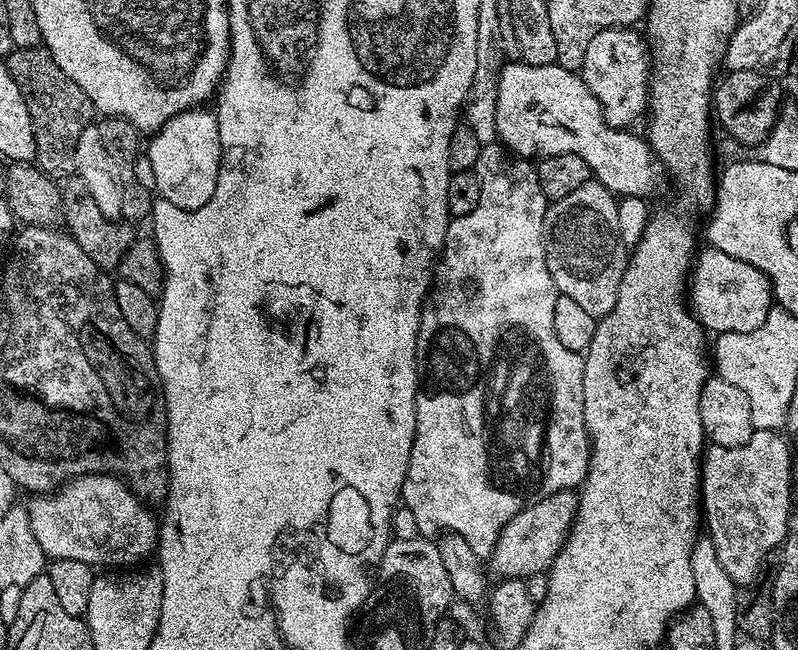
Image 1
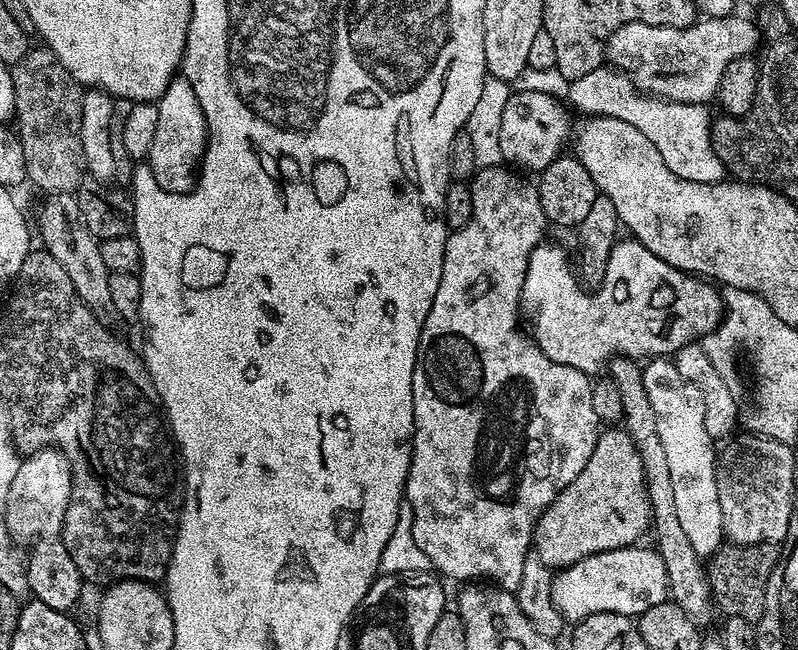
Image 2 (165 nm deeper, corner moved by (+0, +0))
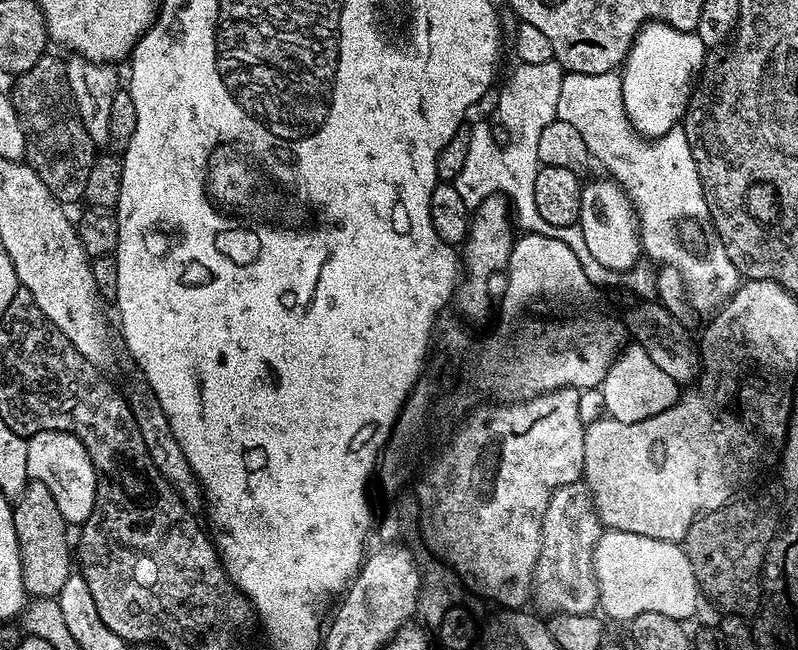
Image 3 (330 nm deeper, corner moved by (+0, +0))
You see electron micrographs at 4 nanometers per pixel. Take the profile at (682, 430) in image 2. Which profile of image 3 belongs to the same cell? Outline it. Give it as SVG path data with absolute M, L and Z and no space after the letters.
M635 342L629 343L617 356L598 389L599 395L604 395L604 408L608 411L605 413L618 422L638 422L654 416L679 400L681 391L681 385L676 384L670 374L664 373L641 344Z

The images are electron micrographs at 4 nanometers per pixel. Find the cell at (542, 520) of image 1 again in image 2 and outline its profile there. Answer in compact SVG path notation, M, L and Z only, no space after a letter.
M605 427L596 439L590 462L582 466L582 474L562 488L554 502L550 502L550 506L546 506L546 510L537 518L532 530L532 548L534 555L550 570L564 569L588 555L633 547L639 541L636 539L644 531L649 531L651 522L652 504L648 501L648 485L644 482L644 467L638 450L623 427Z

